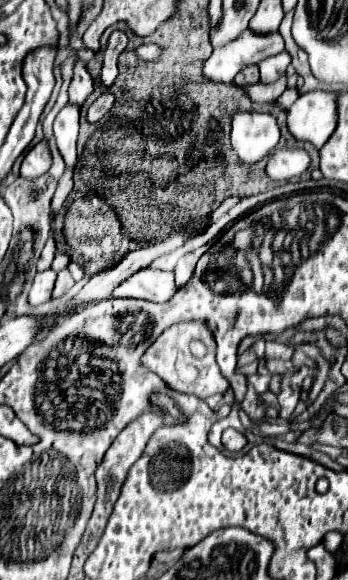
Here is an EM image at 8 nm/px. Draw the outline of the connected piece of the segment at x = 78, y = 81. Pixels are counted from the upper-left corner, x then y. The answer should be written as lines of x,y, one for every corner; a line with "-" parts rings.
77,59
73,67
73,79
69,85
69,101
83,105
83,101
93,93
93,79
87,71
87,61

